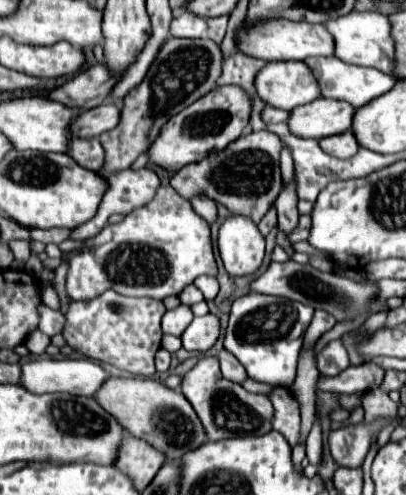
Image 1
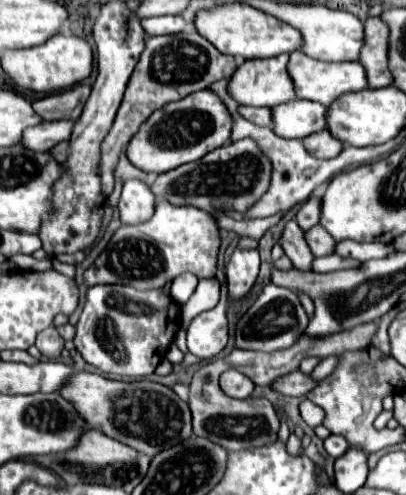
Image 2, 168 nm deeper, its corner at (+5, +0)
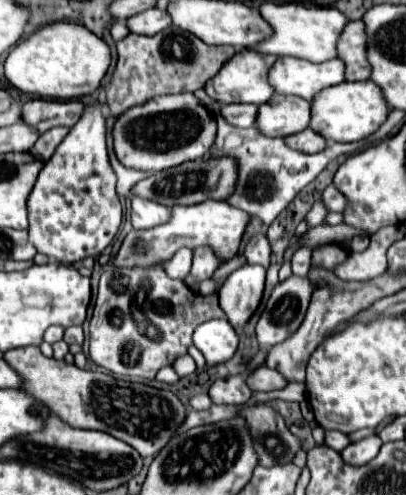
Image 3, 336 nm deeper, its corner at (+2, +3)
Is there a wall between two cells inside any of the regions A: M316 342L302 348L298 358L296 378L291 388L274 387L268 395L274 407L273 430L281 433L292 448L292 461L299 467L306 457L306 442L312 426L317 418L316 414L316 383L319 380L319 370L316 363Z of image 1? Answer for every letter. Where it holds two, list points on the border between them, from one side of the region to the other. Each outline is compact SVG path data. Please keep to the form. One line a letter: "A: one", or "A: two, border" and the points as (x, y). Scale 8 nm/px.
A: two, border (289, 389), (299, 405), (301, 423), (299, 428), (300, 439), (293, 447)

